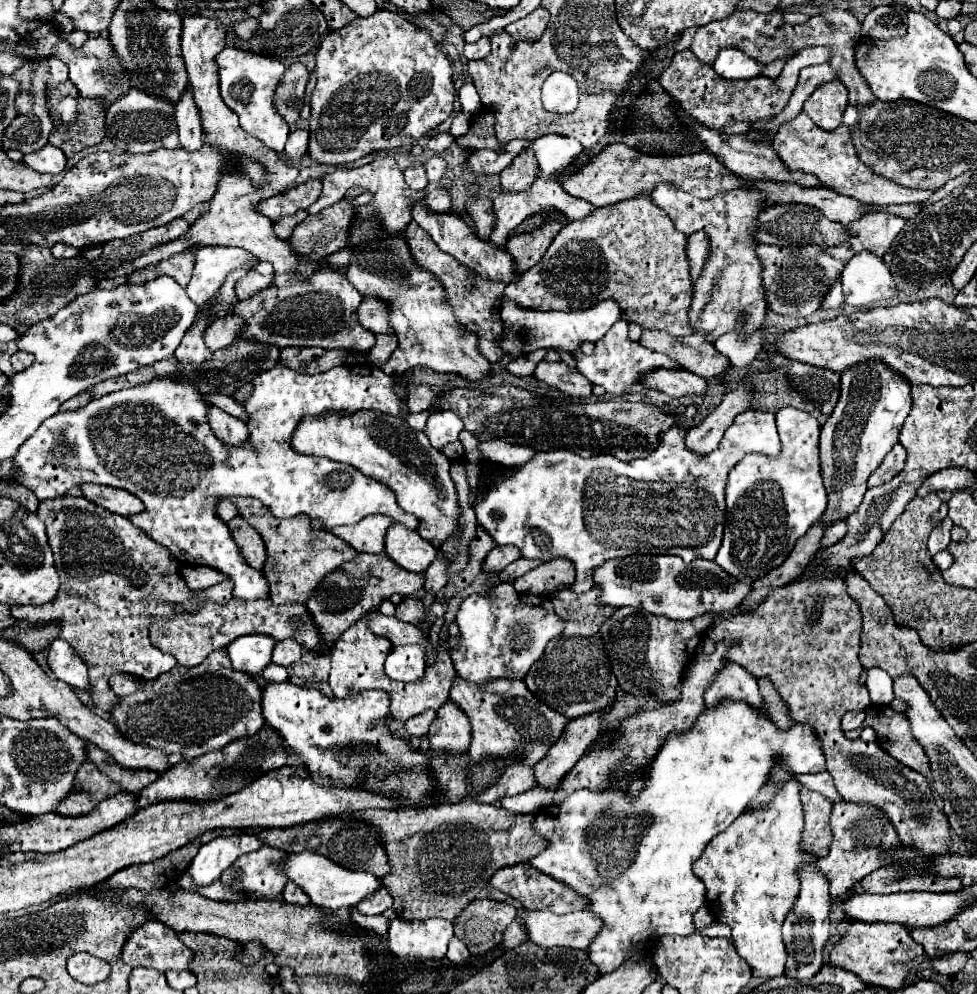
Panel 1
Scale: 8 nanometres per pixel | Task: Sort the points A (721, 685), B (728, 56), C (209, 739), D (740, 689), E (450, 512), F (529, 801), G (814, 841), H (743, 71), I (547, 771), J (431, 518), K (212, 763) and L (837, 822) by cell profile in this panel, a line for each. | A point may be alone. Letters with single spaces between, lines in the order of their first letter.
A D
B H
C
E J
F
G
I
K
L

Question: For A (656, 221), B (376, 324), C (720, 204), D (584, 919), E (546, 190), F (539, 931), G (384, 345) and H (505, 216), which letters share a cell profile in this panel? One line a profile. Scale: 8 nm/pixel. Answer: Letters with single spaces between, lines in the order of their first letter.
A
B
C
D F
E H
G

